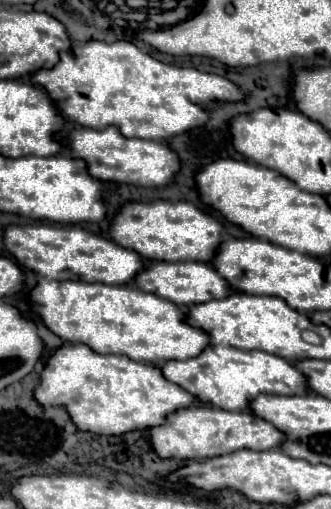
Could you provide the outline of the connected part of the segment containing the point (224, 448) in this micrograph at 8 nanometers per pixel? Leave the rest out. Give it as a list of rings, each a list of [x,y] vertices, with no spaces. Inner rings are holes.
[[[193,406],[177,410],[167,416],[167,424],[151,428],[151,444],[161,458],[179,460],[203,460],[225,456],[243,448],[249,450],[273,450],[285,442],[285,434],[271,422],[249,412],[227,412],[213,406]]]

